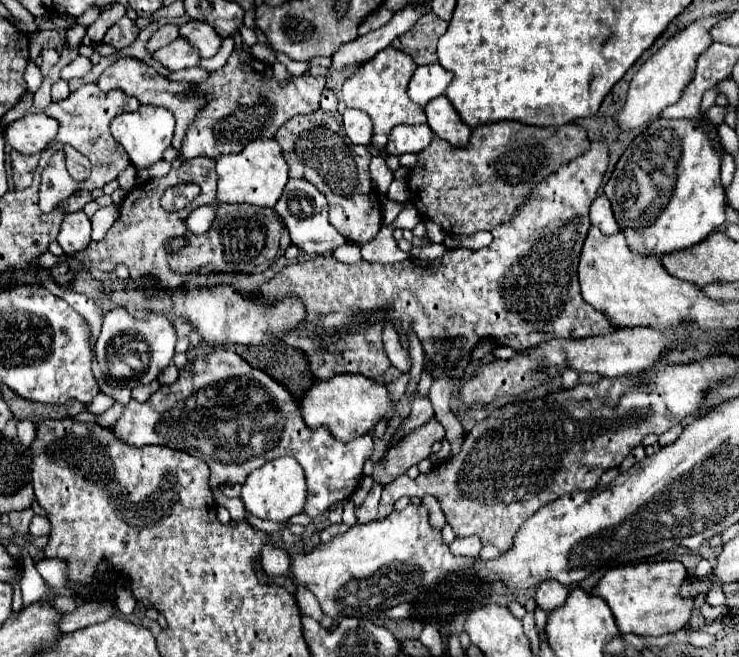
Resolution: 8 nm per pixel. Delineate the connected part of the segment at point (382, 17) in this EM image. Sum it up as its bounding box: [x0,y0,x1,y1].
[358,6,392,34]

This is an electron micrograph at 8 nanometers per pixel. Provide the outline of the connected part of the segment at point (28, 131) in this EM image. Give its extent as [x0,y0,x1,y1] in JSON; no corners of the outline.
[6,112,60,154]

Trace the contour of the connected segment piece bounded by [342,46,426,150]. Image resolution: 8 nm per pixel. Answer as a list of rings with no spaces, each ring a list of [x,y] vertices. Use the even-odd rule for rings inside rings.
[[[388,46],[388,48],[380,50],[372,60],[362,64],[358,68],[358,72],[354,76],[350,76],[342,86],[342,102],[346,104],[346,108],[358,108],[372,118],[372,124],[374,124],[372,146],[378,150],[386,148],[388,134],[394,126],[426,122],[424,110],[418,104],[414,104],[406,94],[406,88],[408,88],[408,82],[410,82],[414,70],[416,70],[416,64],[406,52],[400,52],[392,46]]]

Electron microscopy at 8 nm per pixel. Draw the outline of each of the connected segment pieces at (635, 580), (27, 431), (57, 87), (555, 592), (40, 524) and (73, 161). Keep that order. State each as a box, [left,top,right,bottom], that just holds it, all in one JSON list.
[[592,562,696,636],[17,421,36,448],[52,80,70,102],[536,580,568,612],[30,516,50,536],[64,144,90,182]]

